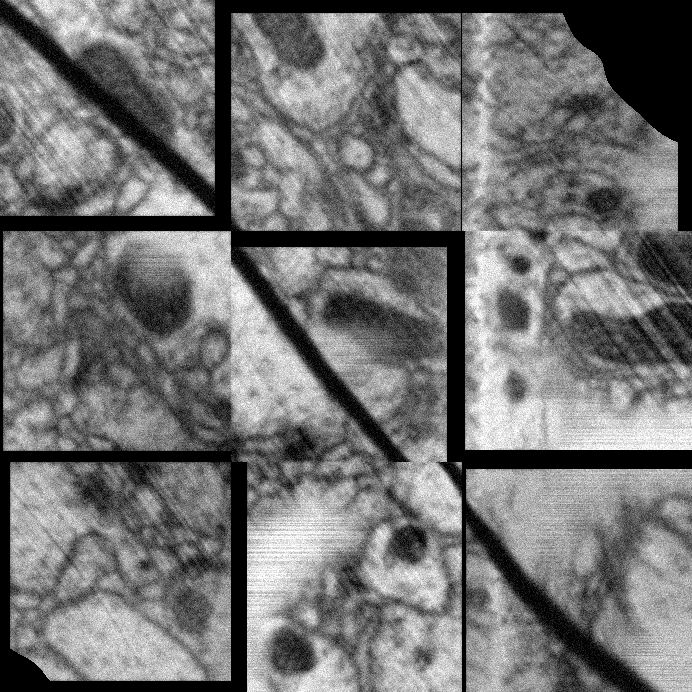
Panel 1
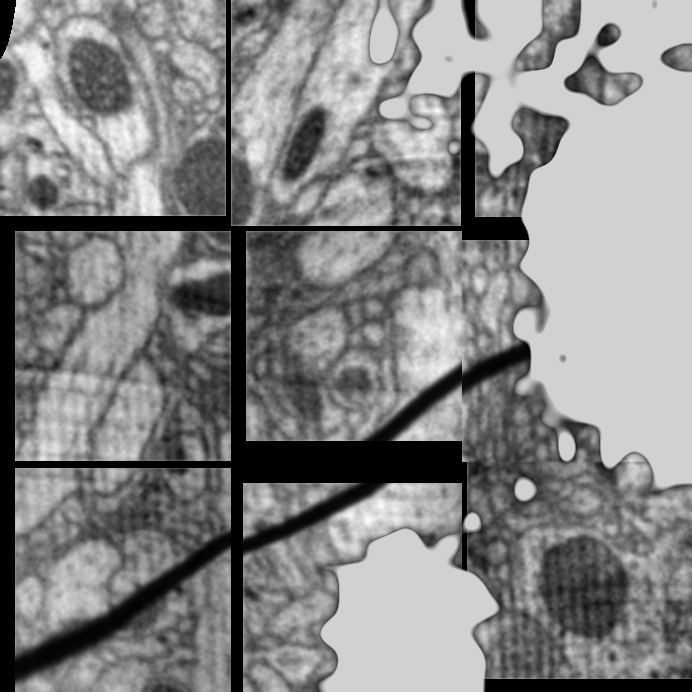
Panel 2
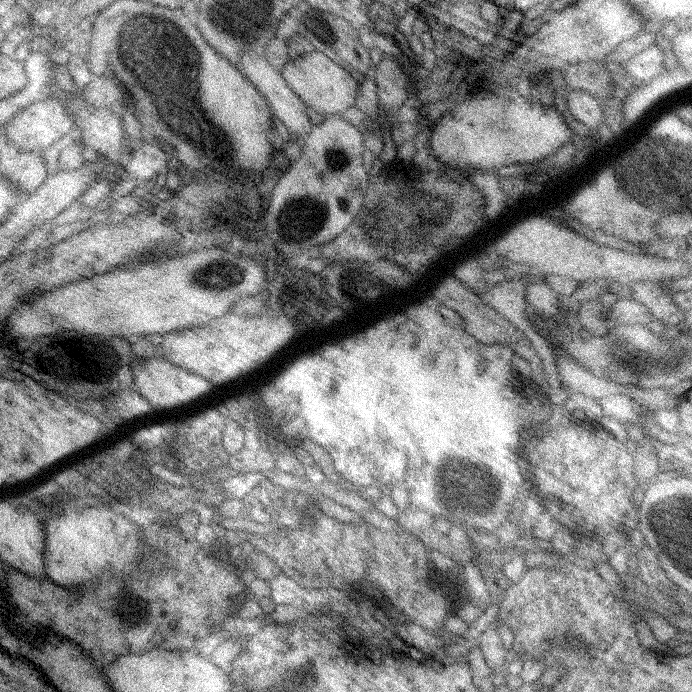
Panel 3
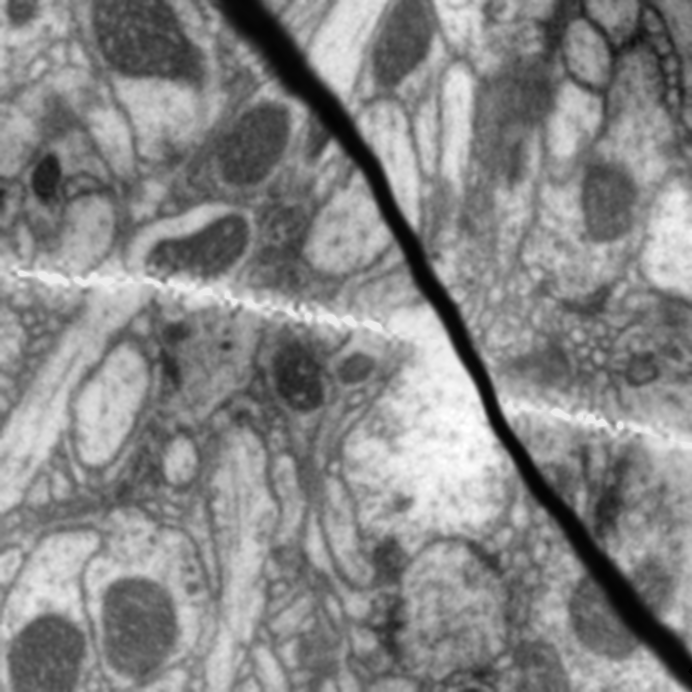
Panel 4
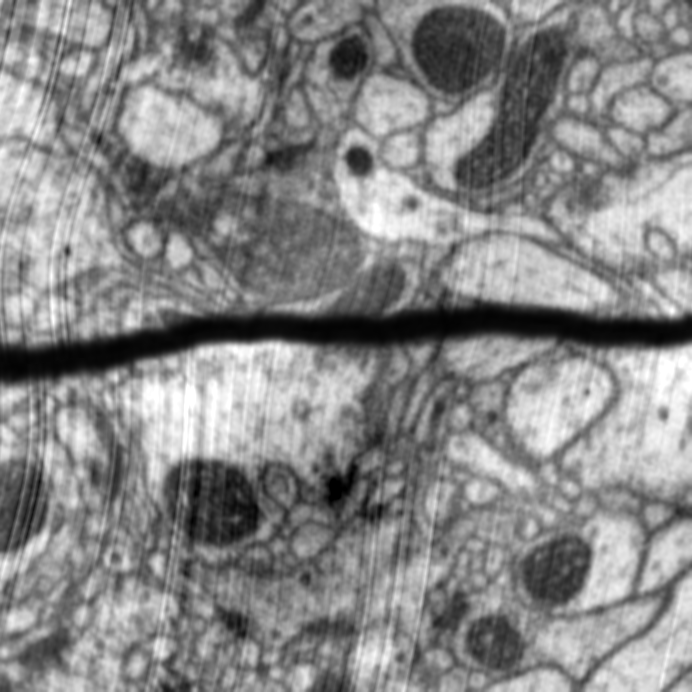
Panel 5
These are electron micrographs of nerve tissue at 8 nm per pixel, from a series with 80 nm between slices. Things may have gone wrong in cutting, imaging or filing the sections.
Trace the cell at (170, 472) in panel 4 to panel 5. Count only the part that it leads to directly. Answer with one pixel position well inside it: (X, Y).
(143, 239)

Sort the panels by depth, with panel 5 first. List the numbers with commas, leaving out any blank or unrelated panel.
5, 1, 3, 4, 2

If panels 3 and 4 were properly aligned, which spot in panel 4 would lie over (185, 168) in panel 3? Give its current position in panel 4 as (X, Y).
(243, 93)

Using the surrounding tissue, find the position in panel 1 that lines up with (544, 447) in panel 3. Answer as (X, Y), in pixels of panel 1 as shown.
(122, 187)

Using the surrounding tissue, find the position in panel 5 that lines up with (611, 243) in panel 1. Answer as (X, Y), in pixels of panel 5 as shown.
(415, 101)

